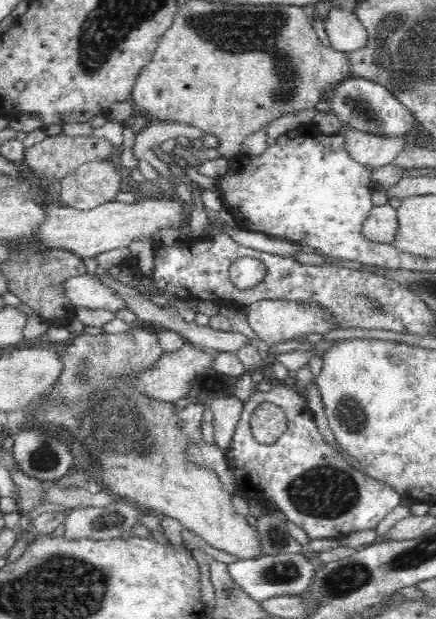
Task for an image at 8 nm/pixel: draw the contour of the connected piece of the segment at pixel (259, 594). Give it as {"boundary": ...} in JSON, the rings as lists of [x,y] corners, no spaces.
{"boundary":[[[283,553],[253,559],[240,559],[228,565],[228,572],[234,583],[242,587],[247,595],[256,601],[263,601],[277,595],[302,594],[311,585],[316,571],[308,555]]]}

